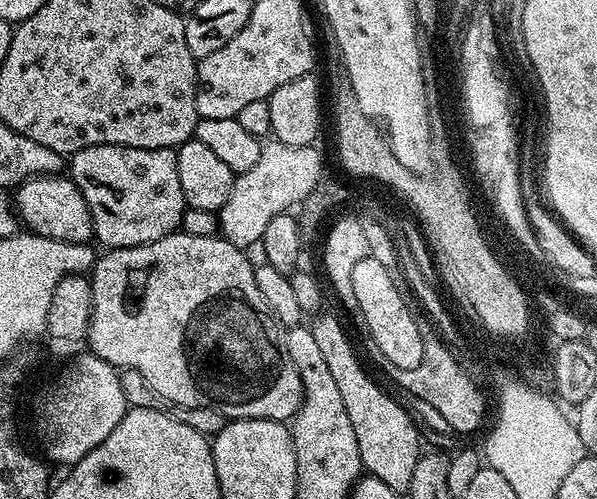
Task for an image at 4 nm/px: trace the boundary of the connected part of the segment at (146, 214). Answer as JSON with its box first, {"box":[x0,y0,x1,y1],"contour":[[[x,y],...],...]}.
{"box":[69,144,187,249],"contour":[[[116,144],[89,146],[69,157],[69,178],[81,190],[93,218],[94,239],[100,240],[104,249],[128,248],[157,242],[170,232],[180,231],[187,203],[181,194],[181,182],[177,179],[177,158],[170,148],[130,148]]]}

